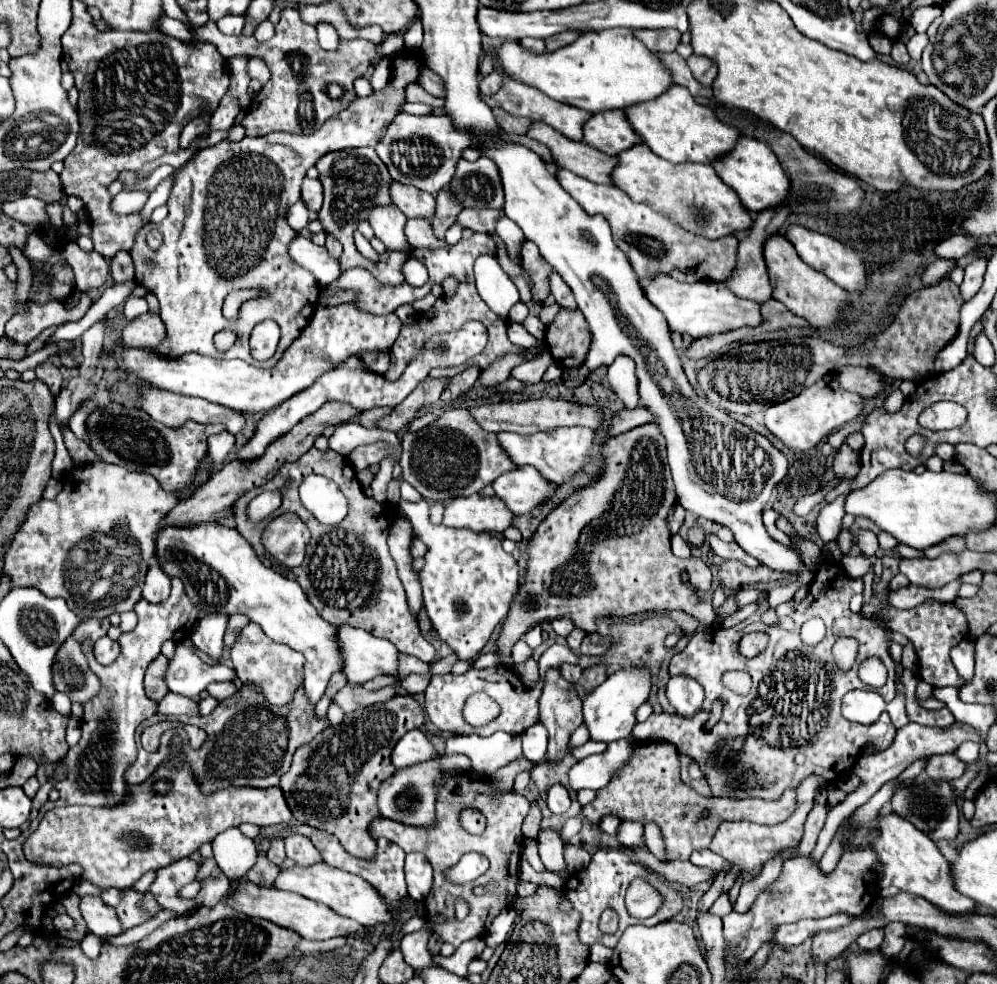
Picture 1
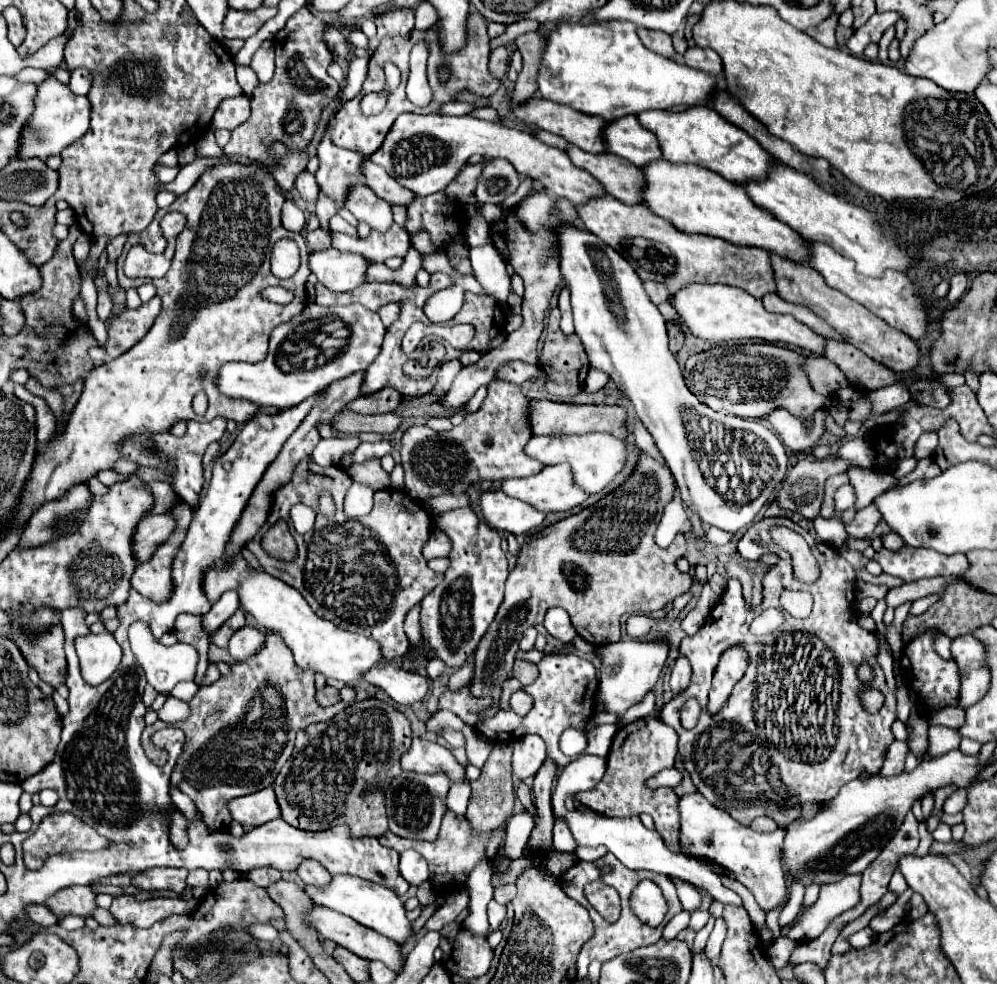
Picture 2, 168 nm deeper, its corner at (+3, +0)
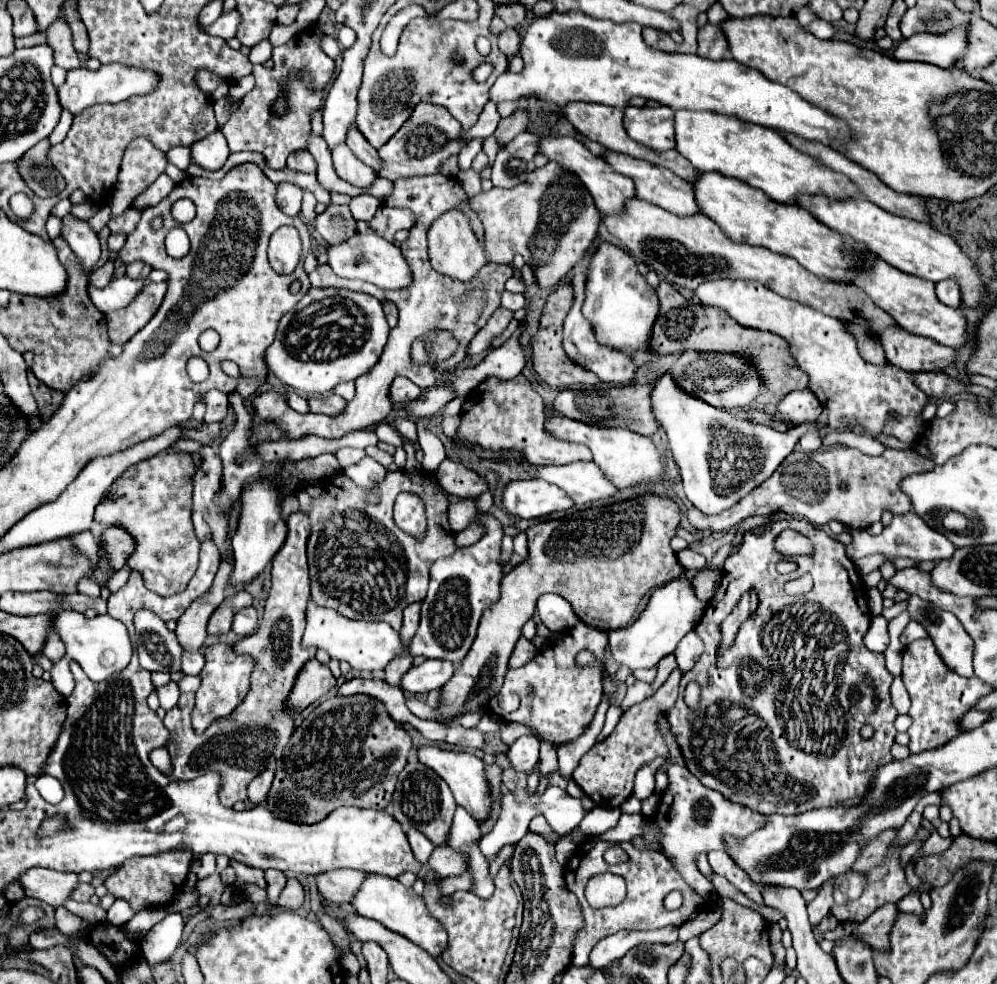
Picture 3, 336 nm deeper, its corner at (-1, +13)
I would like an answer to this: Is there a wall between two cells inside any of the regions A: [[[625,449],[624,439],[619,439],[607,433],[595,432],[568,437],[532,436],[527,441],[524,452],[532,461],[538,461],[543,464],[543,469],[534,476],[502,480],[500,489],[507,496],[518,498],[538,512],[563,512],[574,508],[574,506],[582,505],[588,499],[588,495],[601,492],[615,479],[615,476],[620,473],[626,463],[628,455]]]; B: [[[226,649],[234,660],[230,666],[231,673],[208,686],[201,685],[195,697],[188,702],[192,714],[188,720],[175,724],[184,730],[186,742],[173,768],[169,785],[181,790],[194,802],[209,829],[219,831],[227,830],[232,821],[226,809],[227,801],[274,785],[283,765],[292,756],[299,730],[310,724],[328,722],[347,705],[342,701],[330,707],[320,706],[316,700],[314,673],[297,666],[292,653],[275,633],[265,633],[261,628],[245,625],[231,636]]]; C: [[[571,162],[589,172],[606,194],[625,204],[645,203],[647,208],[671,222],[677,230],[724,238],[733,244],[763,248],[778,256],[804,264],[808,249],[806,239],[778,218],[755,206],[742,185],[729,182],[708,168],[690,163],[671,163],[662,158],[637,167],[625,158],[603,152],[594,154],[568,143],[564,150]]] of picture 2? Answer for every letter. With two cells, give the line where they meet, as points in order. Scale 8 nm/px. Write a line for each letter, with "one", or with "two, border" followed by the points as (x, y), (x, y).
A: two, border (544, 465), (565, 463), (570, 469), (572, 481), (587, 495)
B: two, border (266, 633), (265, 643), (262, 647), (247, 660), (234, 662)
C: two, border (640, 167), (643, 176), (643, 185), (640, 189), (640, 199), (642, 202)

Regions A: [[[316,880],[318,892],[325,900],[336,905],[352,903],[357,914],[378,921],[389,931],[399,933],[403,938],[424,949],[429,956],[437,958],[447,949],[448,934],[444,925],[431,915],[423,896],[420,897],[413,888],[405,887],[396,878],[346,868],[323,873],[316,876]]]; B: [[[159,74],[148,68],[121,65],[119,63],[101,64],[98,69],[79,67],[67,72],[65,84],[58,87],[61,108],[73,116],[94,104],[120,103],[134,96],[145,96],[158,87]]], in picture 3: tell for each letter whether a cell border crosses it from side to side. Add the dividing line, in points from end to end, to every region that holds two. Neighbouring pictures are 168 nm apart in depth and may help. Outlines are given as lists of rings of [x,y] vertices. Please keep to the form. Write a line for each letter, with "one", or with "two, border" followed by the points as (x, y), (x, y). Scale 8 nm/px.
A: two, border (366, 874), (359, 889), (354, 894), (352, 902)
B: one

